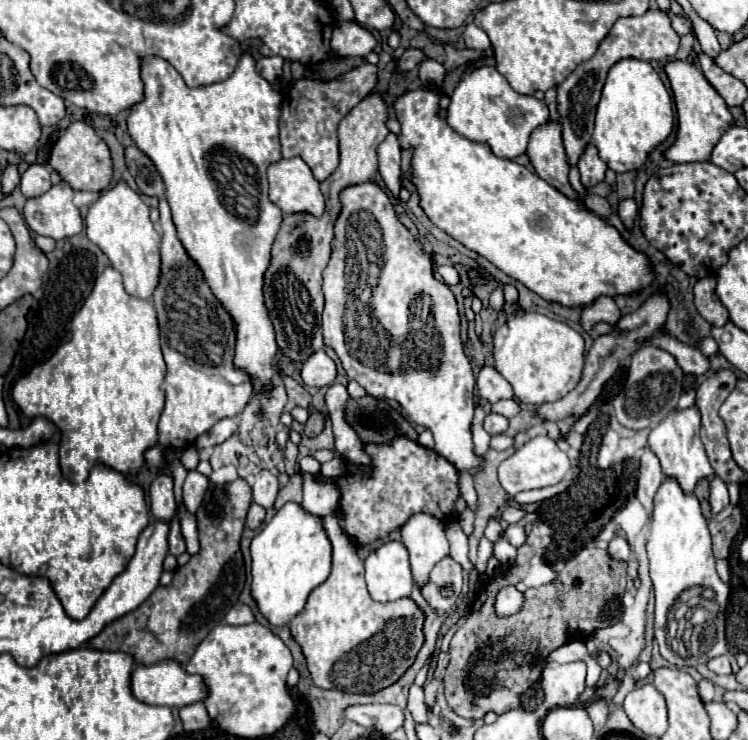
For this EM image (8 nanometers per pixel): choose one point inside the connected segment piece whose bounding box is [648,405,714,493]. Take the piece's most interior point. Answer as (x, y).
(676, 441)

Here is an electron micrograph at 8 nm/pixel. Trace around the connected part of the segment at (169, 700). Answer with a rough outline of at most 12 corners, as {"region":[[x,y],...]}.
{"region":[[178,661],[136,665],[132,693],[148,705],[204,701],[204,677]]}

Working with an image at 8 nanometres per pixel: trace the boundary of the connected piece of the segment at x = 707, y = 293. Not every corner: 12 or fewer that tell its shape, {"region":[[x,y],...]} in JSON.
{"region":[[714,277],[698,279],[694,303],[698,313],[716,327],[730,317],[716,295]]}

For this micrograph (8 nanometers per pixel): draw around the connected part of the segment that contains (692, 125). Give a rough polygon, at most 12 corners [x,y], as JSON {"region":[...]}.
{"region":[[670,61],[678,129],[664,157],[710,161],[732,125],[724,99],[690,61]]}

